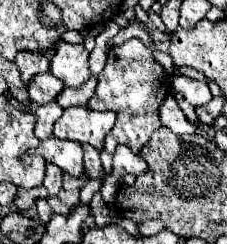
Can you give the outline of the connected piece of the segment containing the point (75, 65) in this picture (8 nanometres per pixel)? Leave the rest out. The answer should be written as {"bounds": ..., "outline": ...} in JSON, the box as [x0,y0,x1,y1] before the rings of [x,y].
{"bounds":[51,41,91,87],"outline":[[[59,41],[51,57],[51,73],[63,81],[65,87],[83,85],[91,77],[87,65],[87,49],[83,45]]]}

